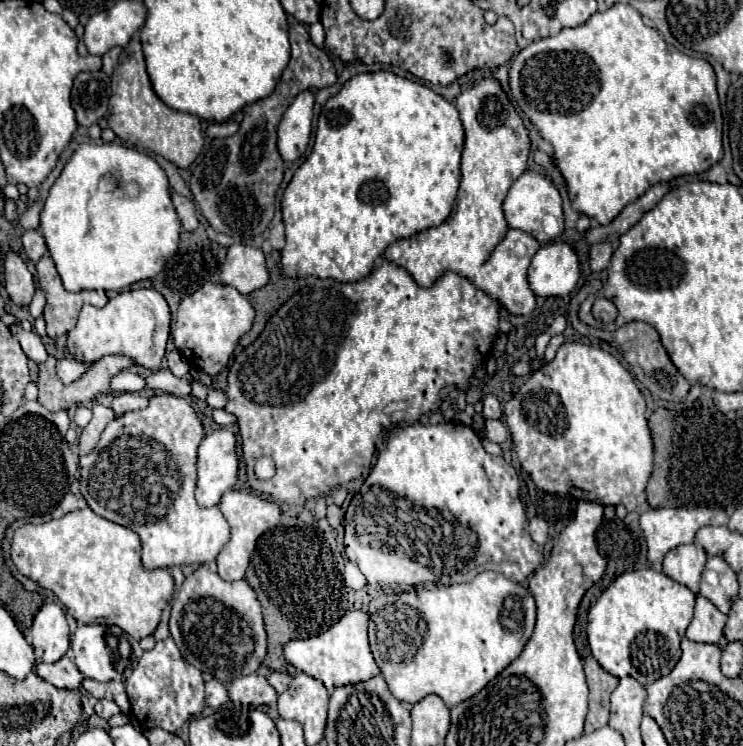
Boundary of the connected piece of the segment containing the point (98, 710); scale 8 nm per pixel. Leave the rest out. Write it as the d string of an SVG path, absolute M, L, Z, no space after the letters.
M99 700L99 702L95 704L95 714L101 716L101 718L105 718L105 720L109 720L111 716L115 716L115 714L119 714L119 712L121 712L119 706L117 706L115 702L111 702L111 700Z

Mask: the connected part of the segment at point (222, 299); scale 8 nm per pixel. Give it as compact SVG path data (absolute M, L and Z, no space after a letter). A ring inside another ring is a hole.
M207 282L181 300L175 330L171 332L173 344L189 364L205 370L209 376L217 376L227 366L239 338L249 332L253 316L251 302L239 290L219 282Z

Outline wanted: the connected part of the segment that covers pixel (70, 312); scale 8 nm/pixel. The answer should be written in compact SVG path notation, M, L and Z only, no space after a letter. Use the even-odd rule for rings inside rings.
M45 254L37 262L37 278L39 278L39 288L47 298L45 322L49 338L59 338L67 334L71 328L75 328L83 304L93 304L95 308L103 308L107 304L107 296L103 298L103 292L97 290L67 292L61 284L59 272L49 254Z

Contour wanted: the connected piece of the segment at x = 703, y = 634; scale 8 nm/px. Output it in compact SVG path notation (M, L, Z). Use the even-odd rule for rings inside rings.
M697 596L695 616L687 628L687 638L693 642L707 642L717 644L723 636L723 628L727 622L727 614L719 612L707 598Z

